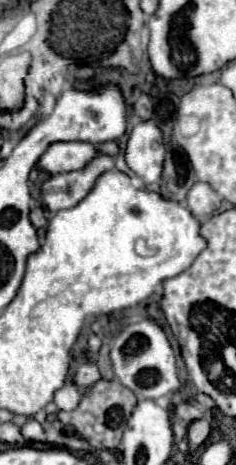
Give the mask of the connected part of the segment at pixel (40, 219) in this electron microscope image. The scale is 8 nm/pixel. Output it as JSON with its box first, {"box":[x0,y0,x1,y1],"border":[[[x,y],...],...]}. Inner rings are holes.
{"box":[30,207,48,229],"border":[[[34,207],[34,209],[30,211],[30,221],[32,221],[32,225],[34,225],[36,229],[46,227],[46,225],[48,225],[48,215],[46,215],[44,207]]]}

